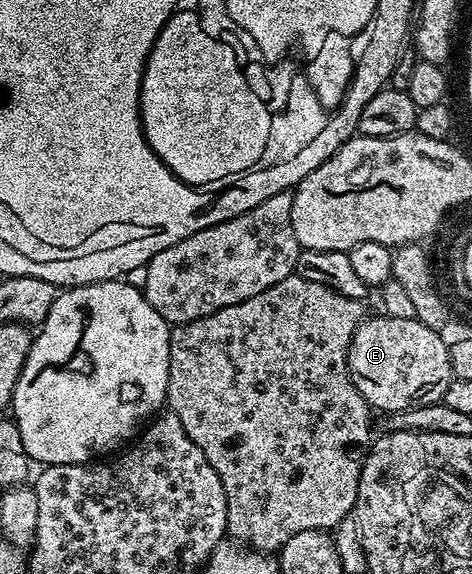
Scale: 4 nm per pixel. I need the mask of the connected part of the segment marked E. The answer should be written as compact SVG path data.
M384 314L372 316L361 321L349 347L351 382L355 382L355 390L363 394L370 409L377 411L378 408L379 411L385 412L384 414L392 414L423 404L442 403L447 394L447 386L455 379L451 370L449 344L441 337L442 333L431 326L423 326L423 322L416 319L391 318Z

